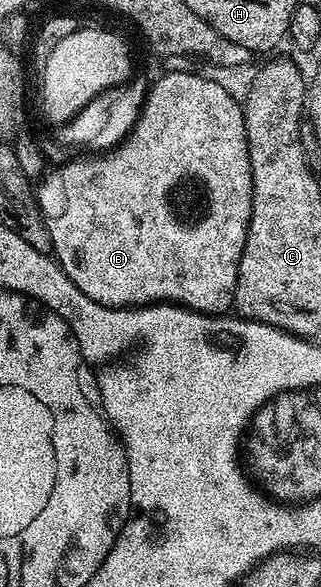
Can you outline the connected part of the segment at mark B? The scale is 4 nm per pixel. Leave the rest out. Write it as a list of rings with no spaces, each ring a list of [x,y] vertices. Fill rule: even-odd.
[[[168,73],[165,77],[158,78],[156,82],[154,80],[151,82],[148,95],[144,101],[144,106],[128,136],[111,151],[105,152],[103,155],[92,155],[89,157],[92,157],[89,161],[76,161],[74,163],[68,161],[65,165],[58,166],[57,169],[49,168],[47,172],[40,177],[34,189],[36,204],[40,207],[40,213],[44,216],[44,222],[46,223],[48,234],[52,240],[51,252],[54,254],[55,260],[58,262],[60,268],[64,270],[65,275],[68,276],[69,279],[72,280],[72,282],[74,282],[90,299],[94,299],[103,305],[110,305],[113,307],[135,307],[149,303],[175,303],[177,305],[185,305],[188,309],[196,309],[200,313],[215,313],[217,315],[227,314],[234,305],[236,280],[238,279],[238,263],[240,262],[240,256],[244,250],[246,235],[248,234],[248,220],[252,214],[250,155],[248,154],[248,140],[246,139],[246,127],[244,126],[244,110],[241,102],[232,98],[230,94],[226,92],[225,88],[220,87],[218,83],[212,82],[210,78],[200,73]]]

